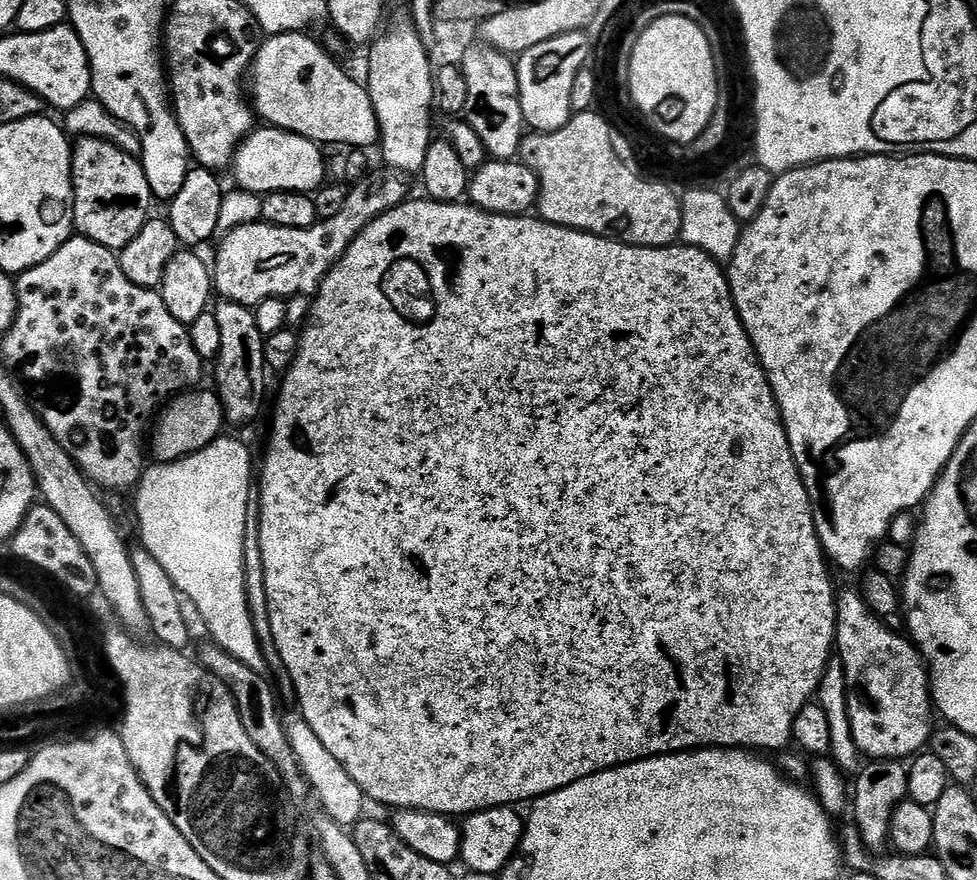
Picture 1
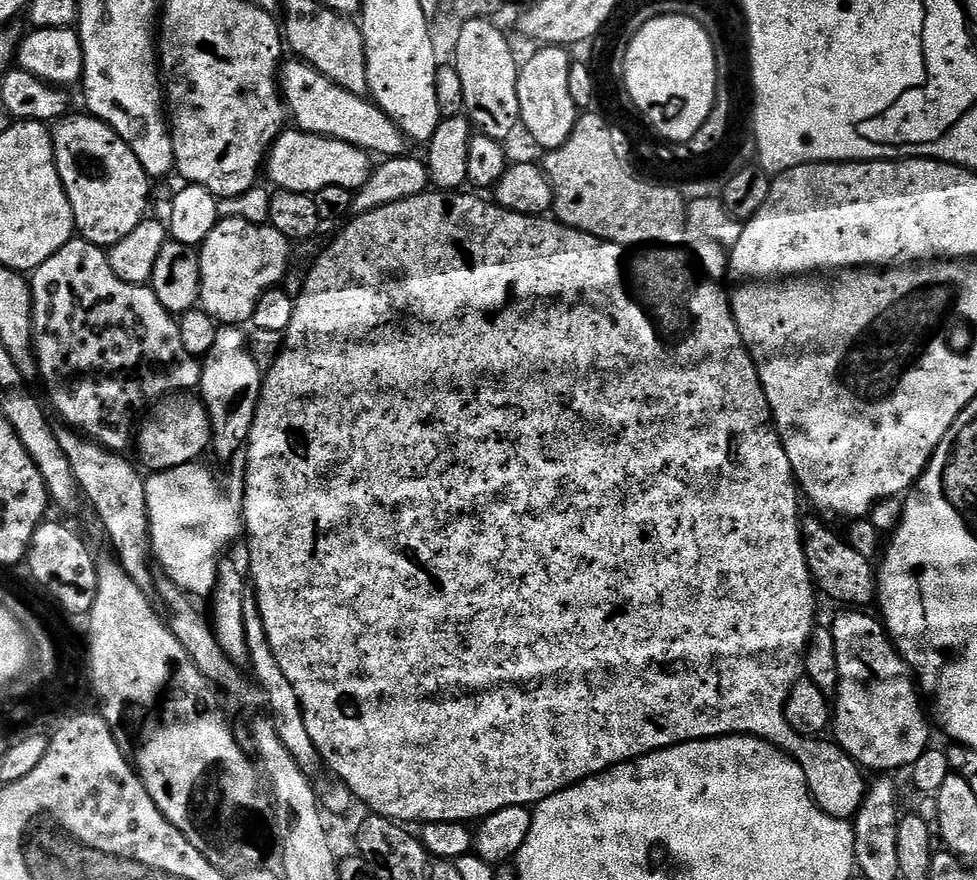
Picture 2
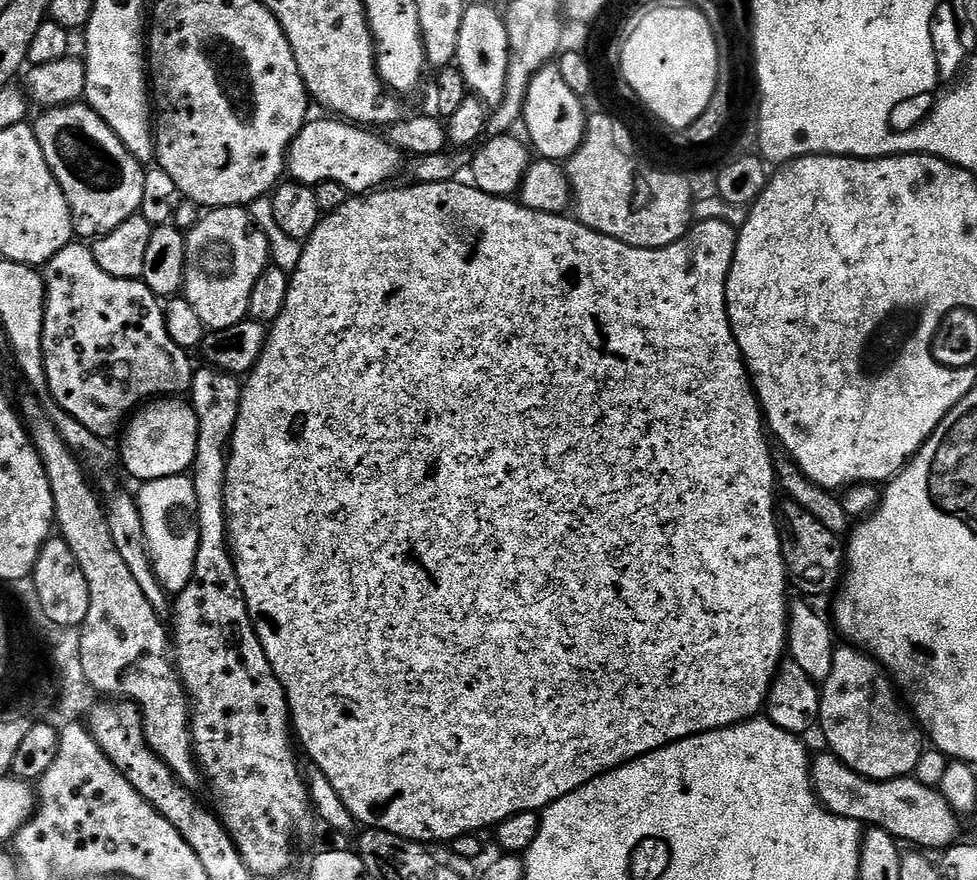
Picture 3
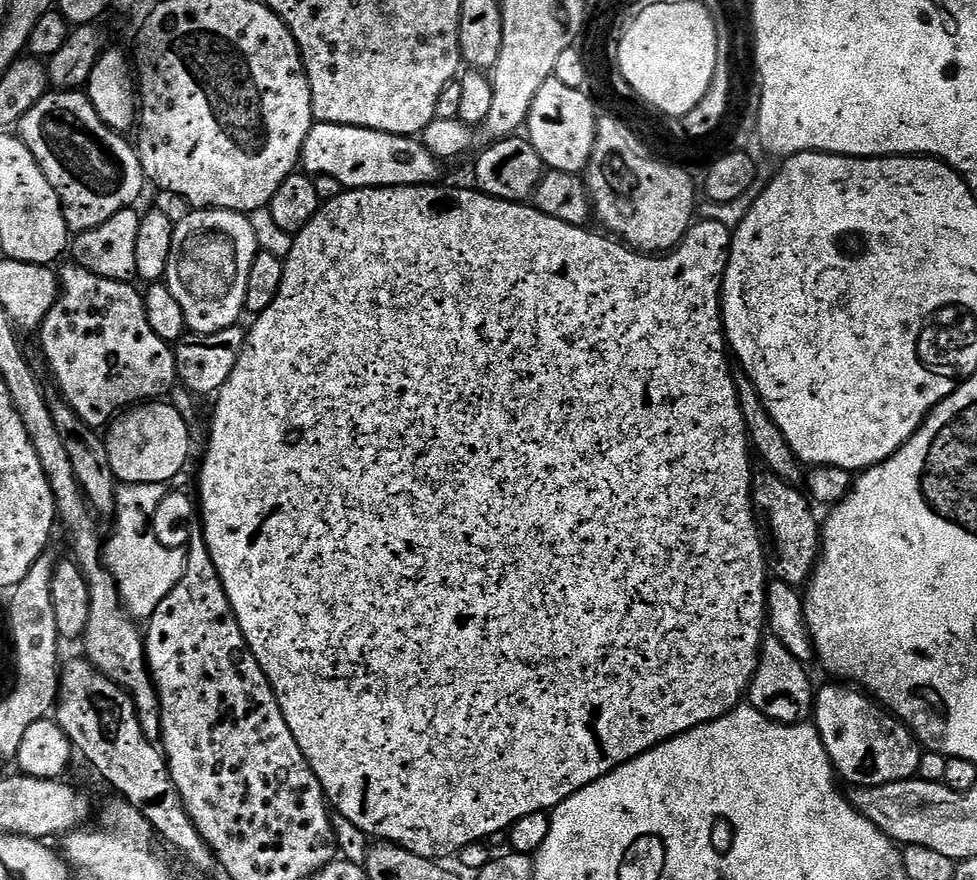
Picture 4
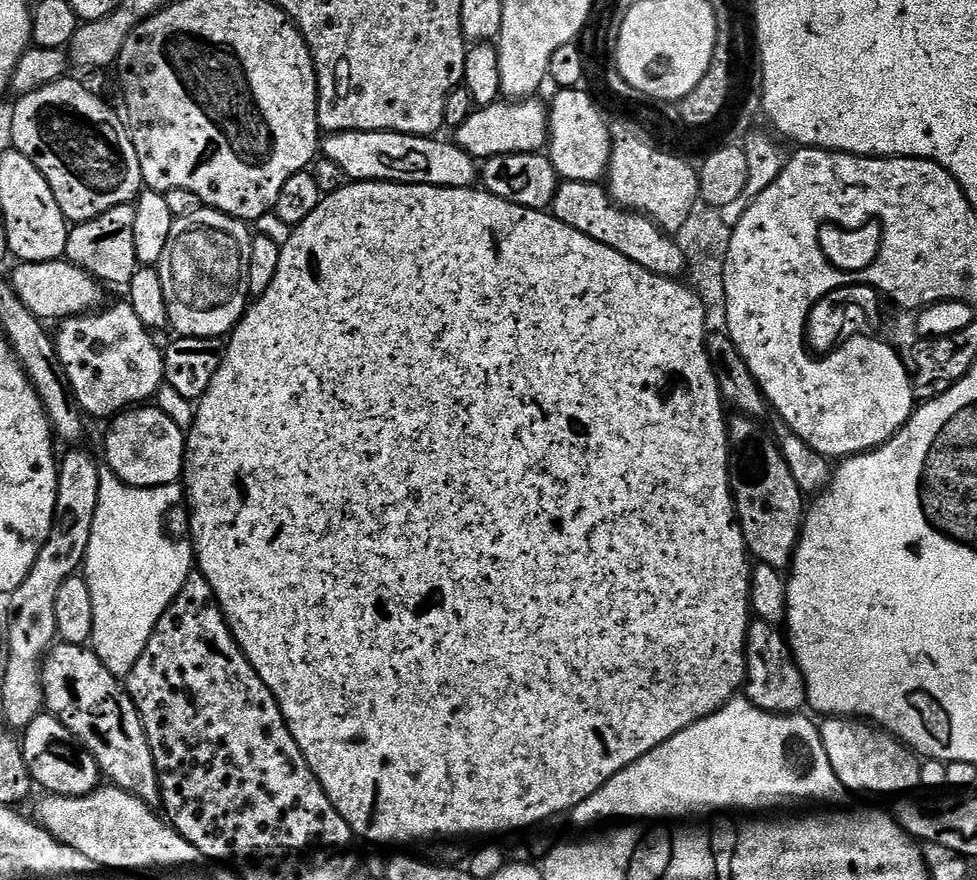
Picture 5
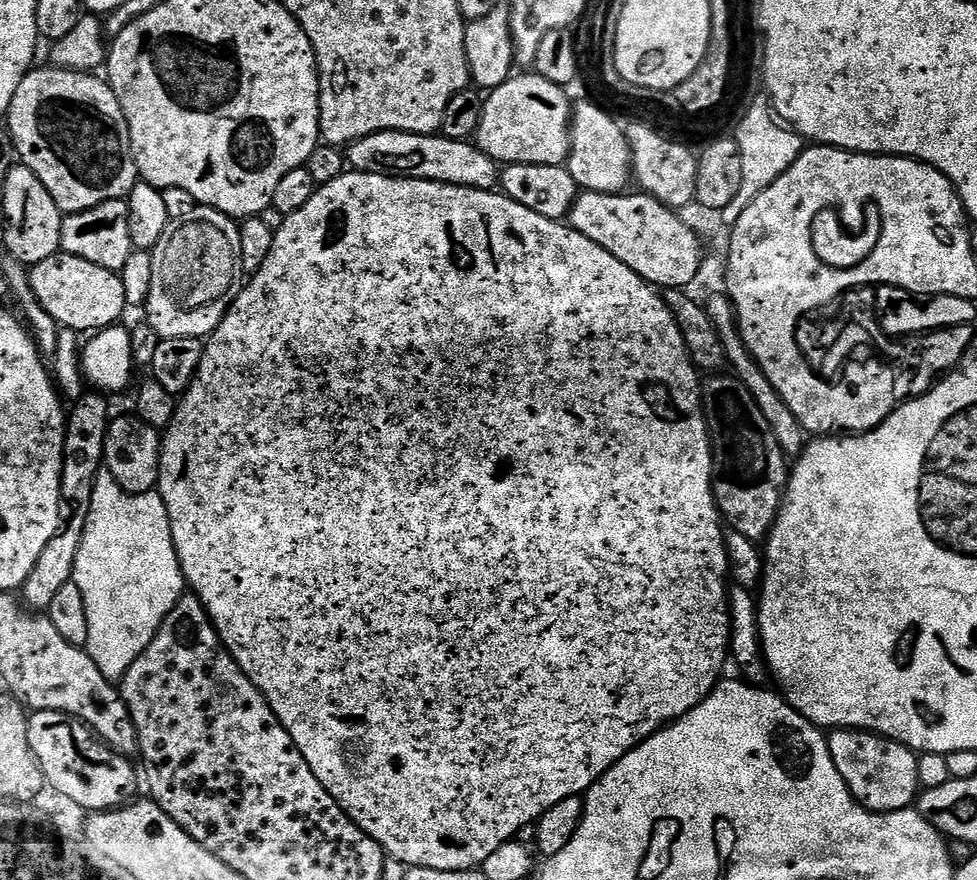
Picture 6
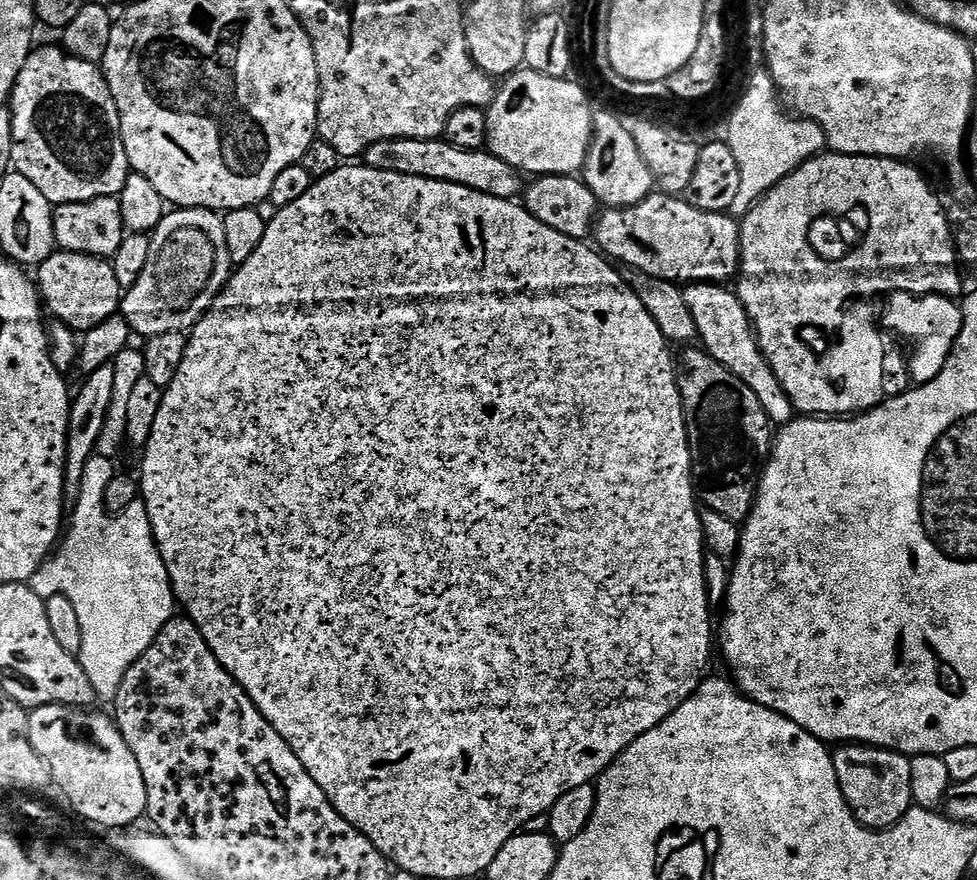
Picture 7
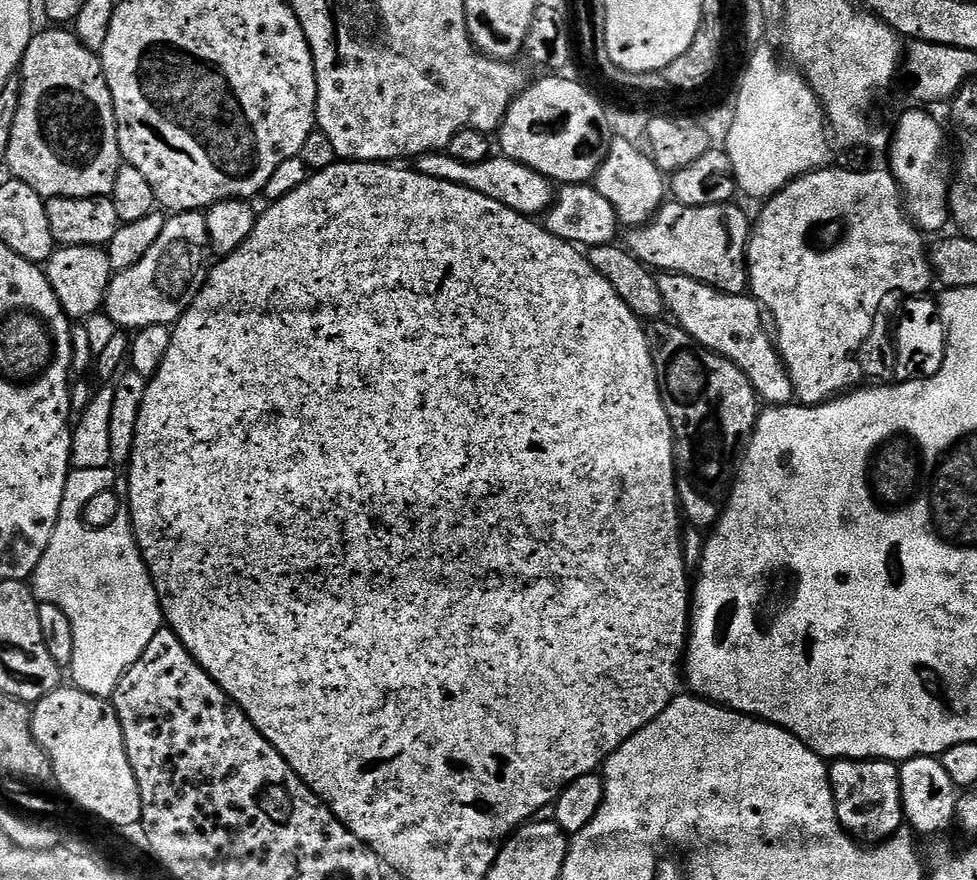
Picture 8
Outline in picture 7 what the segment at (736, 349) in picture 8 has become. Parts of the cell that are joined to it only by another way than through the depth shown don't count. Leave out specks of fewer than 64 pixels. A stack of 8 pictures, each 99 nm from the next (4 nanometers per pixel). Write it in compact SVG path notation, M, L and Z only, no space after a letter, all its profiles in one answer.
M689 284L684 288L686 306L690 306L690 314L694 314L696 333L702 341L704 351L709 352L716 360L726 366L754 394L758 402L766 410L768 419L773 425L783 426L794 419L794 409L782 382L774 374L774 370L768 365L768 359L760 351L760 344L756 340L756 334L752 327L752 319L742 306L739 295L735 291L727 292L727 287L719 284Z

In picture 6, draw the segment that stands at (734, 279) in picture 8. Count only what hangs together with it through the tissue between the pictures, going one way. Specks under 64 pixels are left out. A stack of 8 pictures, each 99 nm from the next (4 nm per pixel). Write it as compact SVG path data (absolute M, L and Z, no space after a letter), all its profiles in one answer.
M639 190L633 192L633 196L628 196L629 194L615 192L581 191L570 210L567 223L578 230L578 234L586 234L590 242L598 242L602 250L610 250L618 262L626 262L626 266L630 266L630 270L634 270L634 274L638 274L647 284L660 290L687 289L687 284L695 282L696 275L704 264L704 248L700 245L699 234L680 217L683 215Z

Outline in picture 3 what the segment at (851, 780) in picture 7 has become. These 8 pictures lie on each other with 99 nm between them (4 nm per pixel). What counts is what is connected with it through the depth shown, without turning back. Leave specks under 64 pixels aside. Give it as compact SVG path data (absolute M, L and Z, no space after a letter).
M855 646L837 647L834 670L820 688L818 728L824 731L827 751L850 766L850 770L871 780L911 777L918 758L926 751L921 729L902 703L893 681L885 675L883 666Z

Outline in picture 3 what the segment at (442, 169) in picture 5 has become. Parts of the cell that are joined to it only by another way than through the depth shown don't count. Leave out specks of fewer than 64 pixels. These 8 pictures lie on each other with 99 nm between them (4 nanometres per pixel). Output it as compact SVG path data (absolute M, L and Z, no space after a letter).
M324 118L328 120L309 119L304 129L294 138L294 142L288 148L286 172L297 184L315 186L326 182L338 182L346 186L349 194L367 194L381 186L387 185L388 180L400 168L402 153L399 148L388 143L383 135L375 136L375 131L364 126L357 126L351 122L345 122L339 118Z

